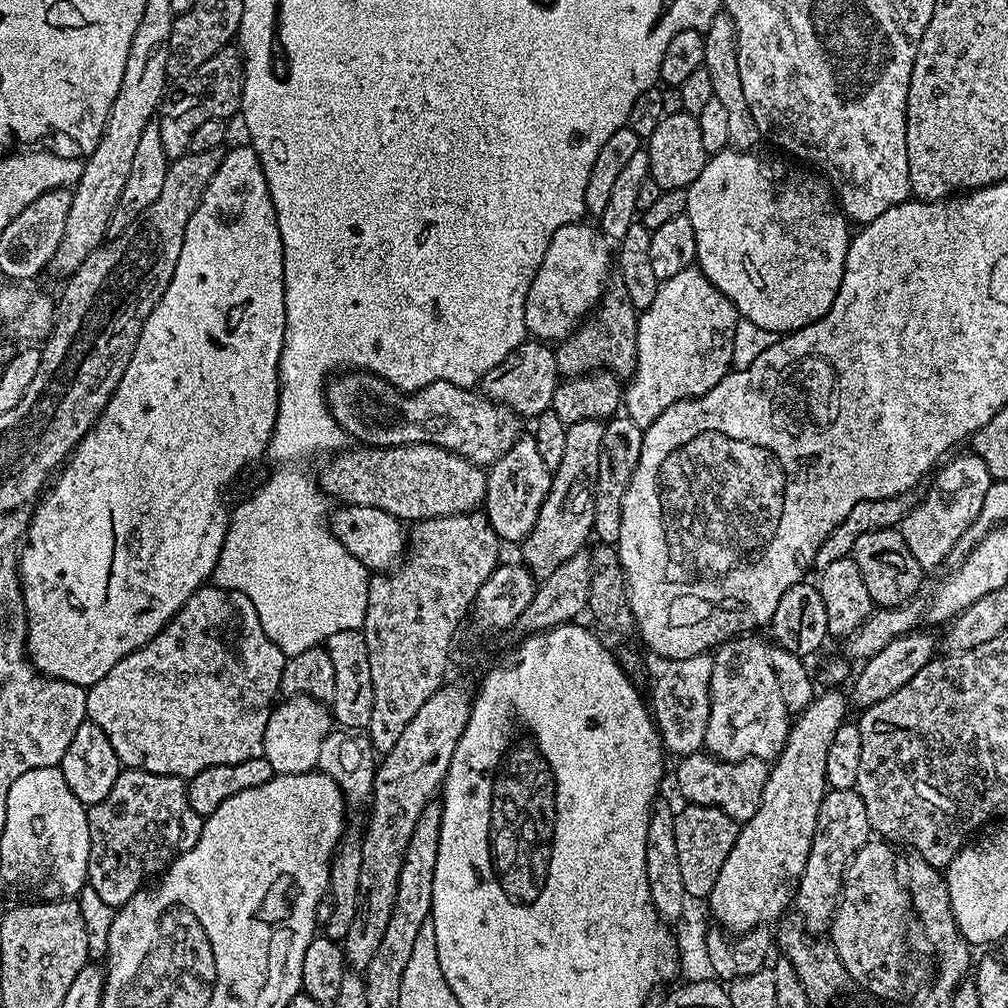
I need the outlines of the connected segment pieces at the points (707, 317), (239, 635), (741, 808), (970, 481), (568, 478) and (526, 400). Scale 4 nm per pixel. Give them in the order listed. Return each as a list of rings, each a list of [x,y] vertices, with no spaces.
[[[699,267],[682,269],[674,278],[659,285],[648,309],[639,313],[636,321],[636,380],[627,381],[622,404],[626,414],[639,428],[646,429],[665,411],[681,401],[705,396],[723,376],[728,375],[732,365],[734,332],[738,313],[732,303],[704,277]]]
[[[205,586],[199,588],[190,597],[184,604],[183,610],[149,644],[134,650],[126,658],[122,658],[122,662],[118,662],[118,666],[114,666],[114,670],[110,670],[110,674],[106,674],[106,678],[102,678],[87,689],[87,719],[102,729],[106,738],[110,738],[110,746],[114,746],[116,756],[125,769],[141,768],[143,772],[191,778],[210,766],[233,764],[248,760],[251,756],[264,755],[266,722],[270,722],[270,714],[274,707],[274,701],[277,699],[275,696],[278,696],[280,692],[280,679],[285,659],[283,650],[268,637],[266,630],[262,630],[262,622],[258,622],[258,614],[254,610],[250,598],[246,598],[244,592],[232,592],[228,588]]]
[[[701,750],[683,757],[676,768],[676,784],[680,792],[685,796],[688,804],[704,804],[707,808],[720,808],[725,815],[737,822],[749,820],[760,808],[763,788],[756,784],[756,792],[748,792],[752,788],[752,776],[760,776],[760,758],[756,756],[746,757],[744,760],[721,760],[707,751]]]
[[[975,454],[956,456],[948,465],[946,464],[931,477],[932,485],[920,504],[924,512],[919,512],[915,506],[909,507],[898,525],[906,546],[910,546],[910,554],[918,558],[920,567],[924,570],[937,569],[944,563],[950,550],[954,550],[958,538],[962,538],[962,534],[966,534],[974,518],[978,518],[982,502],[986,498],[986,490],[990,490],[994,483],[992,475],[988,473],[986,462]]]
[[[599,420],[574,422],[568,425],[566,451],[562,462],[552,472],[552,485],[542,510],[532,527],[532,533],[522,542],[524,560],[537,572],[537,577],[549,576],[566,558],[578,554],[593,535],[595,480],[600,469],[600,443],[604,438],[604,424]]]
[[[525,342],[520,345],[518,354],[507,356],[502,362],[498,362],[498,366],[494,366],[494,370],[485,374],[482,389],[484,388],[483,395],[487,399],[513,408],[521,417],[535,418],[551,409],[557,383],[555,351],[544,342]]]

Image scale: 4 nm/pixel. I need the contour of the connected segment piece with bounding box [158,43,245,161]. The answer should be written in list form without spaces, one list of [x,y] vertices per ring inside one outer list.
[[[235,43],[227,44],[214,58],[202,62],[194,74],[179,81],[180,89],[163,105],[158,116],[162,144],[169,161],[178,159],[188,152],[190,134],[207,120],[227,121],[241,111],[244,103],[244,53]]]

